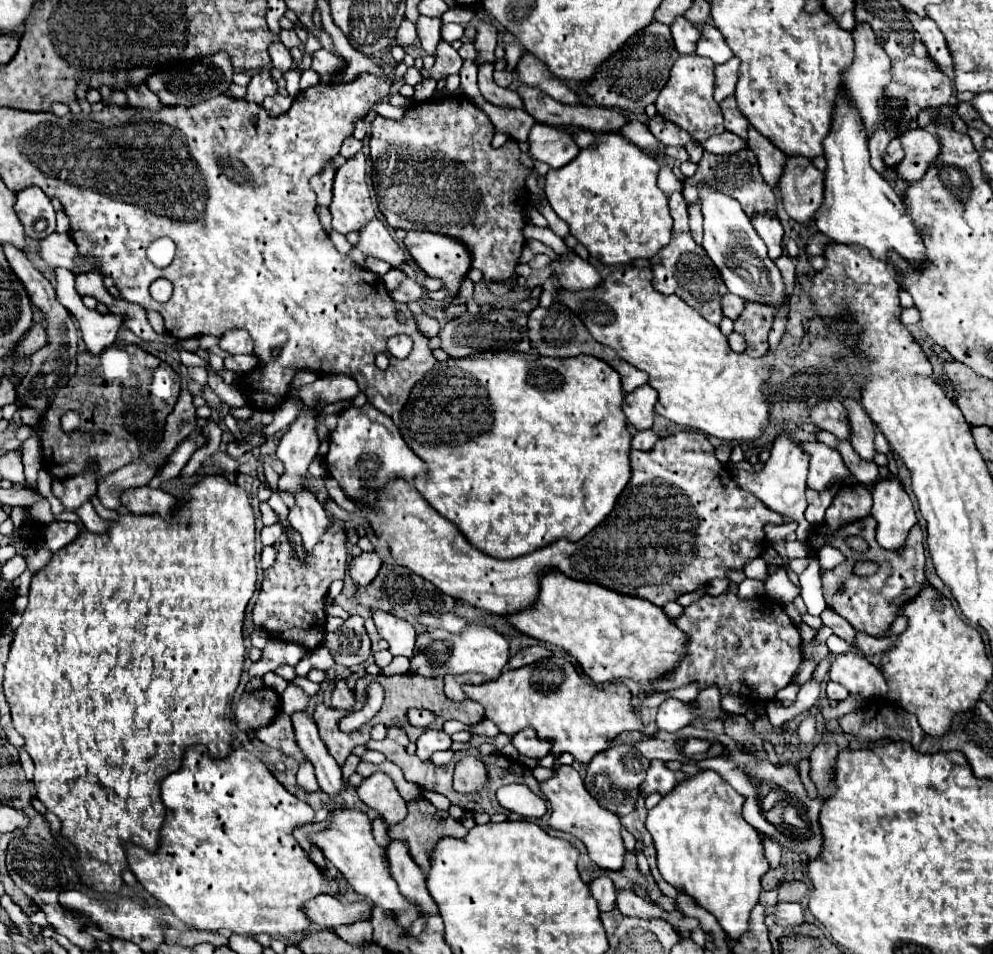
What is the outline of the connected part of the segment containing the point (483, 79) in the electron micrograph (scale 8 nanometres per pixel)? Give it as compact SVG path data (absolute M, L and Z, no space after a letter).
M492 64L480 66L480 70L478 70L478 84L480 84L482 96L500 108L522 108L522 100L518 98L516 92L512 92L510 88L498 88L494 84L492 72L494 72Z

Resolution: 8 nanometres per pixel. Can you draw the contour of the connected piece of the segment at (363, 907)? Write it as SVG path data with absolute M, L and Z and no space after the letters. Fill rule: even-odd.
M322 894L318 898L312 898L306 902L306 910L310 914L310 920L320 926L320 928L336 928L340 924L356 924L360 920L370 920L366 918L370 906L368 902L356 900L352 904L342 904L340 900Z

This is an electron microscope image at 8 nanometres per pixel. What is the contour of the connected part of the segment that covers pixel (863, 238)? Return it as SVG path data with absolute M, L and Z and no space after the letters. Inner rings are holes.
M840 96L830 134L824 138L826 168L826 198L822 210L818 210L816 226L822 234L840 244L858 244L870 250L872 258L892 266L890 252L904 258L910 268L924 270L928 266L926 246L912 216L908 214L902 198L894 188L870 166L868 142L862 130L858 130L858 118L850 114L850 106Z

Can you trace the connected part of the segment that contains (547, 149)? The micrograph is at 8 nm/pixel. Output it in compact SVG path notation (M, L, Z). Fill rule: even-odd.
M534 124L530 130L530 152L536 160L546 162L550 168L562 168L580 152L574 136L564 128Z

